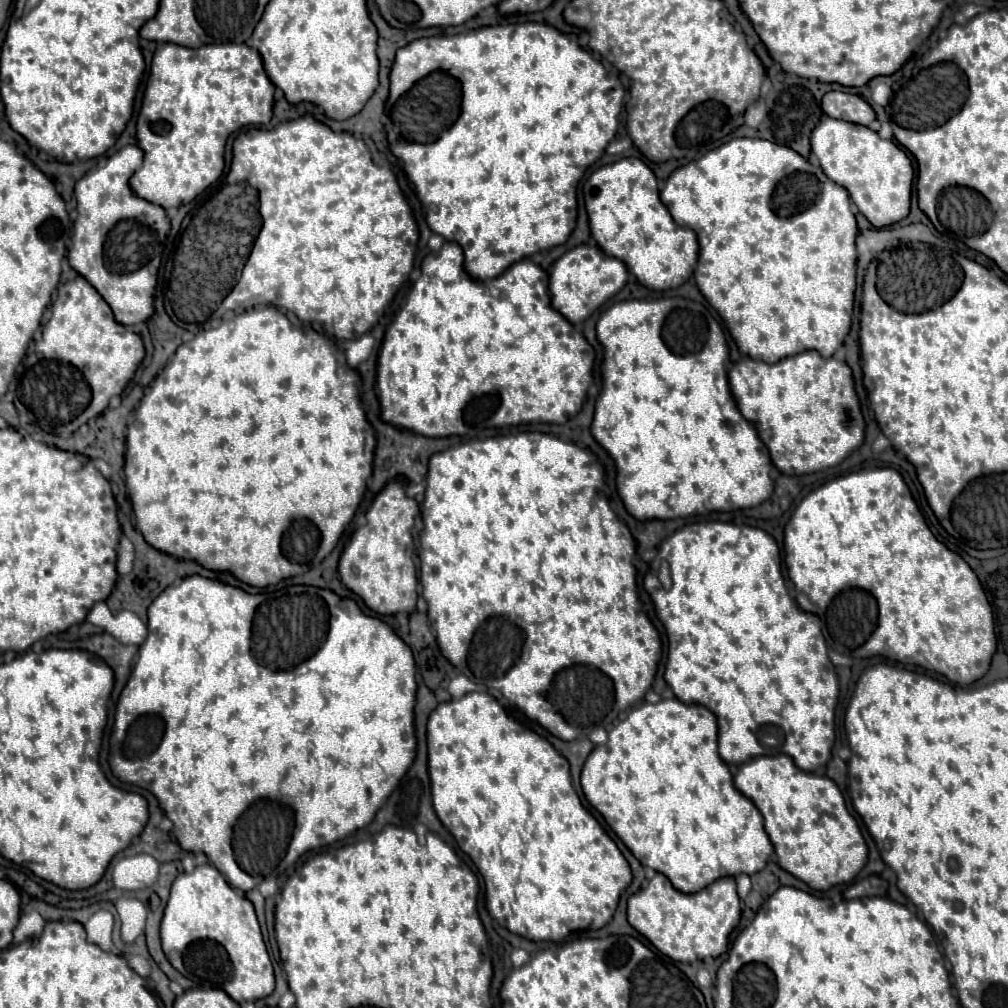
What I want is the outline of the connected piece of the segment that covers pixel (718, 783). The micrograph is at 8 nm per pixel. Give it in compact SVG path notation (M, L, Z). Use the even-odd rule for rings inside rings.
M663 699L659 703L641 703L629 711L629 715L613 727L609 741L597 745L585 759L581 787L589 805L603 815L637 861L663 873L677 891L685 891L687 895L701 891L717 879L735 877L735 873L753 875L765 867L773 853L761 813L751 799L735 789L729 767L717 753L717 721L703 705Z

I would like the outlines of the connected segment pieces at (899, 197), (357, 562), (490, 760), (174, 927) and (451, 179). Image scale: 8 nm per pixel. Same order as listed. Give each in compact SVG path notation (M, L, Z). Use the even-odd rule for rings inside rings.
M821 117L821 123L811 135L811 151L819 159L825 175L849 191L851 201L873 227L889 227L909 215L913 165L893 141L881 139L869 127Z
M395 479L387 483L387 487L375 497L371 509L367 511L367 523L355 531L349 545L341 553L339 559L339 579L341 583L351 589L355 595L363 599L363 603L379 613L379 615L397 615L397 613L411 613L417 603L417 577L415 577L415 565L413 565L413 537L411 527L415 523L415 515L419 513L419 505L415 499L409 499L405 495L403 481Z
M473 691L457 701L439 703L435 711L429 715L427 721L427 753L429 753L429 779L431 779L431 797L433 797L433 809L439 817L439 821L447 827L447 831L455 837L459 849L471 857L471 861L477 865L479 873L485 881L485 907L489 915L511 933L517 933L531 941L563 941L569 933L590 929L592 924L599 930L611 921L615 913L615 901L619 903L621 891L629 887L631 883L631 869L621 855L615 841L603 831L603 827L597 823L597 819L581 805L569 775L569 763L551 747L549 741L533 733L531 729L525 729L519 721L511 719L507 711L485 691Z
M199 865L191 873L181 873L173 887L171 897L161 920L161 945L169 963L187 979L195 981L203 989L221 989L233 1001L265 999L275 989L273 967L263 943L263 935L255 917L255 909L249 899L241 897L225 877L213 865Z
M513 23L513 25L481 27L467 35L453 35L453 37L439 35L439 37L411 41L409 45L397 51L389 79L391 79L389 99L385 103L385 115L391 121L391 129L387 129L389 151L403 163L403 171L415 187L429 229L445 237L445 241L461 245L465 255L465 271L473 279L477 281L495 279L505 271L505 265L509 267L511 263L521 261L537 251L567 241L577 219L577 183L583 177L585 169L601 157L607 143L615 137L619 125L617 115L621 113L625 89L618 74L607 73L607 69L603 71L603 65L597 59L593 59L590 51L579 47L573 35L571 37L563 35L545 23Z

